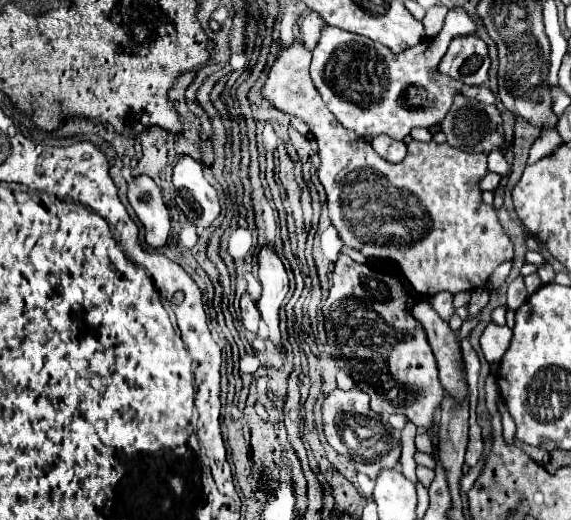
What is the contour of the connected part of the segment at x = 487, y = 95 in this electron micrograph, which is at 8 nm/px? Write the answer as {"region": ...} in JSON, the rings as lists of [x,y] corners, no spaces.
{"region":[[[479,85],[479,87],[465,87],[463,91],[467,97],[475,99],[475,101],[481,101],[481,103],[487,103],[487,105],[493,105],[497,95],[487,87],[487,85]]]}

